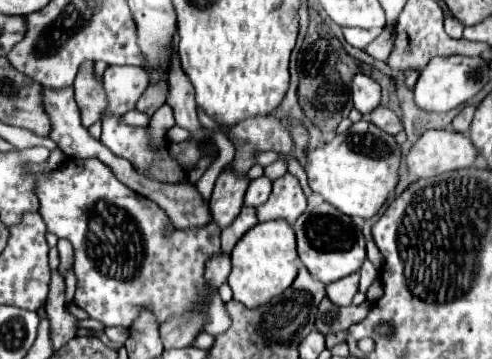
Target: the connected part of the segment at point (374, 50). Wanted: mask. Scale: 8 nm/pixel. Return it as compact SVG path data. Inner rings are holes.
M385 27L383 33L375 41L371 41L363 51L369 53L371 57L375 57L375 59L387 59L391 49L393 49L393 41L395 41L395 29Z

